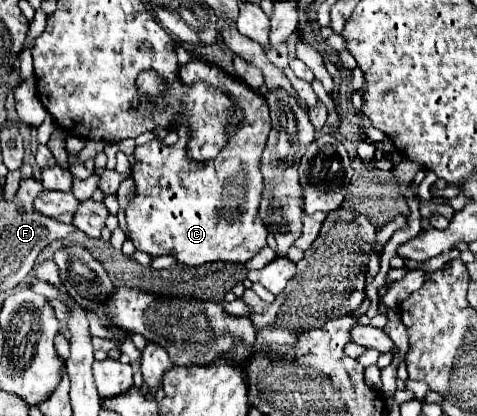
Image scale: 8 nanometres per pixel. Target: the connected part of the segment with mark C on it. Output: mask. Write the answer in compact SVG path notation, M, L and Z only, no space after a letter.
M189 60L183 64L179 78L185 86L191 86L191 82L207 82L209 86L225 90L243 112L243 120L237 126L231 126L227 146L223 146L211 162L195 162L193 158L187 158L191 128L189 122L185 122L183 112L175 114L175 126L179 132L177 144L165 146L159 140L151 140L135 148L133 156L137 162L131 176L137 184L137 196L125 208L129 238L141 252L151 256L171 254L187 266L217 260L245 264L267 244L265 238L269 234L257 218L263 190L259 160L271 130L269 108L261 94L205 60Z

